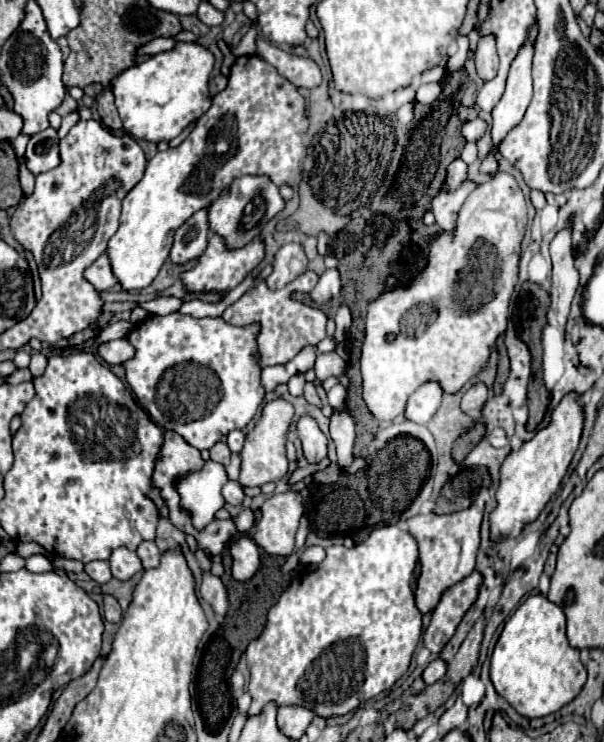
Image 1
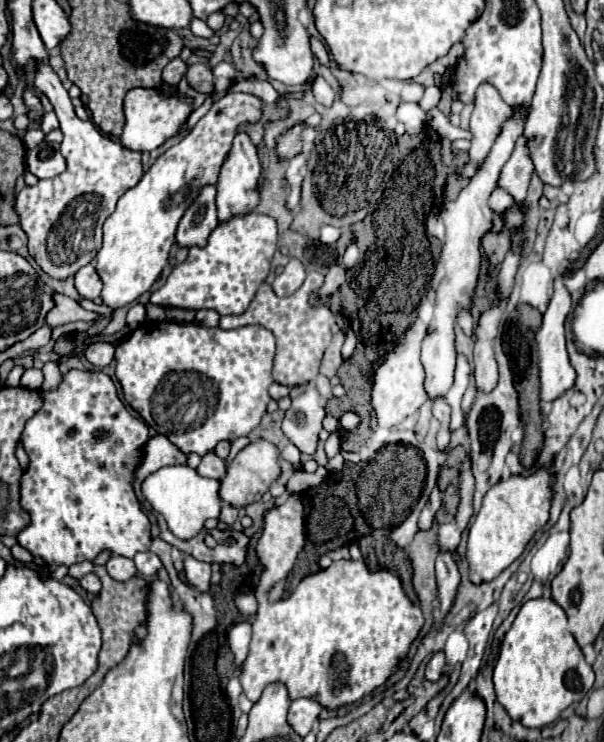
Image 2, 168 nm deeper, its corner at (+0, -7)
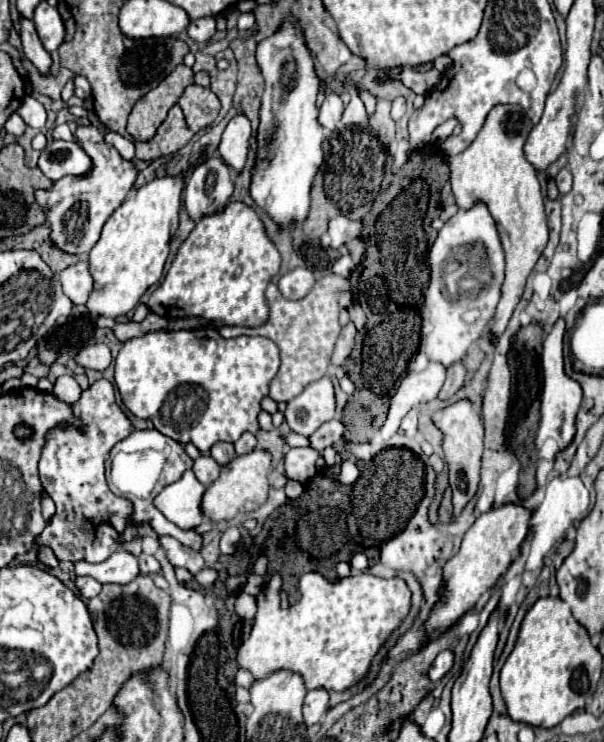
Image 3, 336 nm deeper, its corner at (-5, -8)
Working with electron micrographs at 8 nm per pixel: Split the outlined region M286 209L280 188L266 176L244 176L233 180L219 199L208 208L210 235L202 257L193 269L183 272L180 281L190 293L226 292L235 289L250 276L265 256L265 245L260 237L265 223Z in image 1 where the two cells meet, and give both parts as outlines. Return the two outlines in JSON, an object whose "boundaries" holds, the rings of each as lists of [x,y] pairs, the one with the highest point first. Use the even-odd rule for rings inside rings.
{"boundaries":[[[[244,176],[233,180],[219,199],[208,208],[210,233],[222,237],[228,251],[243,249],[251,241],[260,238],[265,223],[279,216],[286,209],[286,202],[281,197],[280,188],[266,176]]],[[[210,233],[208,244],[202,257],[197,260],[197,265],[193,269],[183,272],[180,281],[190,293],[194,292],[226,292],[235,289],[239,283],[250,276],[254,269],[265,256],[265,245],[262,238],[251,241],[250,245],[245,245],[243,249],[228,251],[223,244],[221,236]]]]}

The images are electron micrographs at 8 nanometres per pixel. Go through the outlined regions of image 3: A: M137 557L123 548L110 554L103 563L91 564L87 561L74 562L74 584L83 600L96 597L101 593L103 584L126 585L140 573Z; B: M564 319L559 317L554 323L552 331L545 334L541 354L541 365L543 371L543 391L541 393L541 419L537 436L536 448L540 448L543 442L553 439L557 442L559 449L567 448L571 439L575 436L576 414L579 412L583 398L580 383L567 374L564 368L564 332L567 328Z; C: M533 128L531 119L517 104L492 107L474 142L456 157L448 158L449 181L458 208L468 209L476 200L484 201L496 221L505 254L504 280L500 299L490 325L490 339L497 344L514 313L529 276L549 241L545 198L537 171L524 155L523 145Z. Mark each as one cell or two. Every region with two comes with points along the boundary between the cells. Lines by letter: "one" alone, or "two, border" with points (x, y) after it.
A: two, border (77, 576), (92, 576), (102, 584)
B: one
C: one

